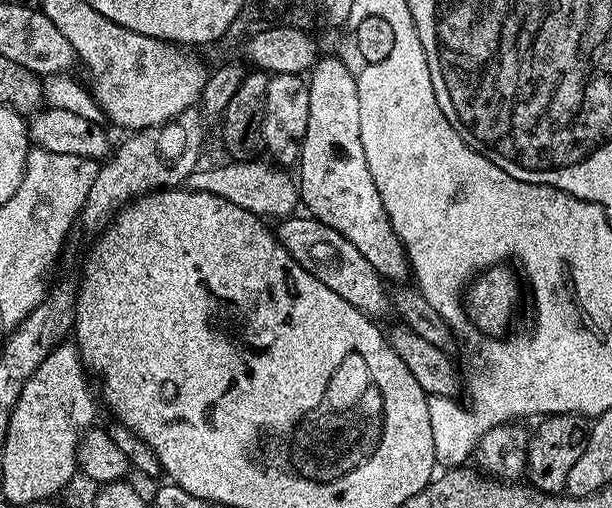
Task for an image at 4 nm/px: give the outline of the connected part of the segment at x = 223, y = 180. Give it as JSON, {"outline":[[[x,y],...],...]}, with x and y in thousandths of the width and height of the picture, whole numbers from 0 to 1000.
{"outline":[[[382,313],[373,323],[346,333],[319,333],[309,343],[304,364],[312,374],[333,374],[340,382],[373,392],[374,398],[395,407],[408,419],[426,427],[454,423],[475,425],[490,404],[490,382],[479,346],[467,344],[466,335],[438,327],[423,313]]]}

